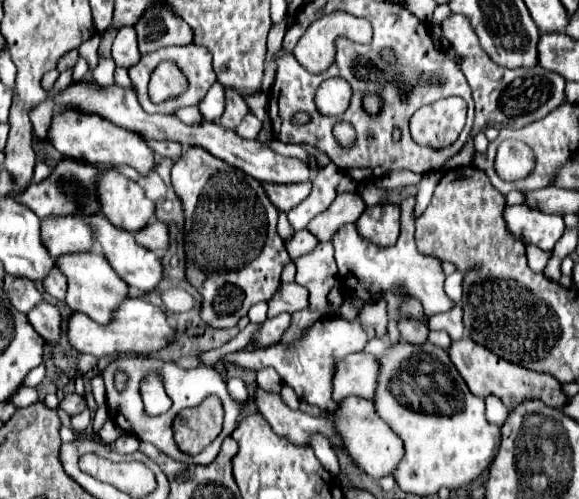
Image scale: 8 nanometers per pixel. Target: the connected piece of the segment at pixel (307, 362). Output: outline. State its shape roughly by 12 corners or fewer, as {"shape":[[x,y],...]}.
{"shape":[[317,320],[295,346],[220,362],[275,368],[301,402],[335,422],[335,364],[369,342],[359,320]]}

